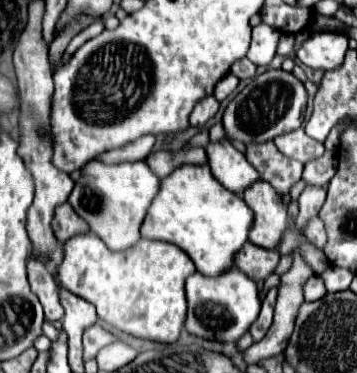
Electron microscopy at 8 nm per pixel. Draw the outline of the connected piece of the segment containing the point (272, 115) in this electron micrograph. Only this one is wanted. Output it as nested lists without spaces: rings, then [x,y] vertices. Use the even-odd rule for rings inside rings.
[[[267,70],[255,76],[225,108],[223,128],[229,140],[239,140],[243,144],[269,142],[275,136],[297,130],[303,124],[303,112],[307,104],[307,92],[303,84],[285,70]]]

